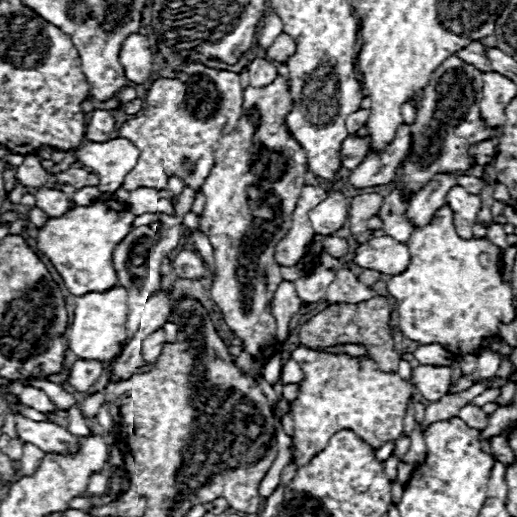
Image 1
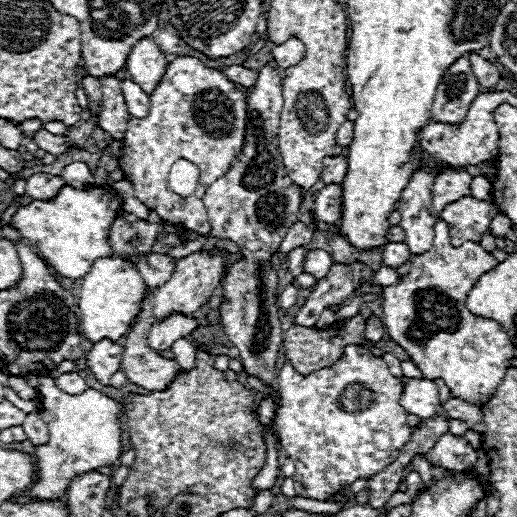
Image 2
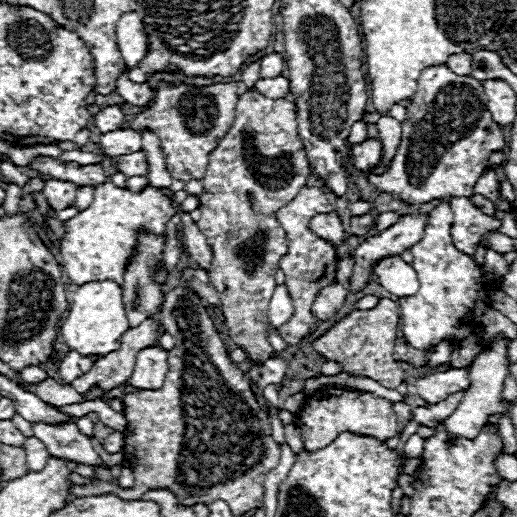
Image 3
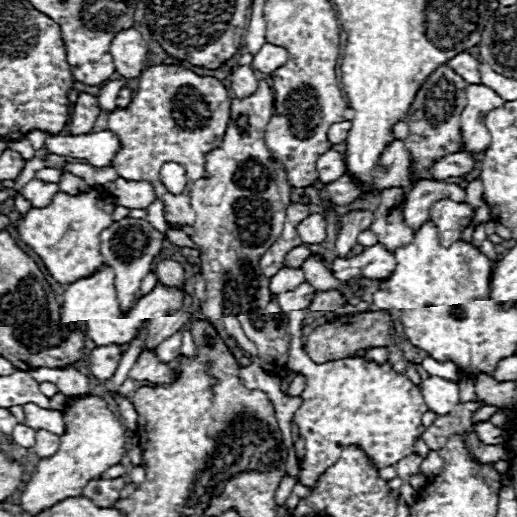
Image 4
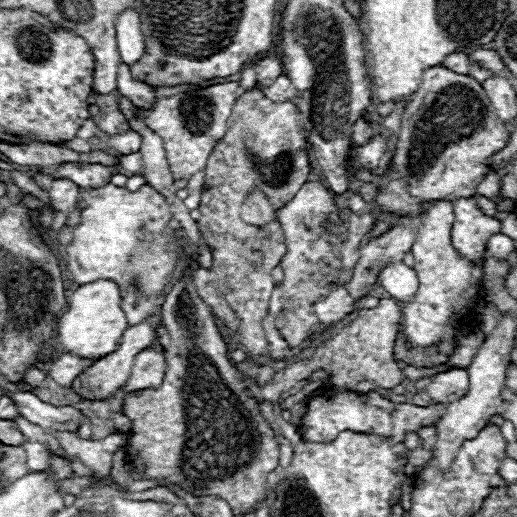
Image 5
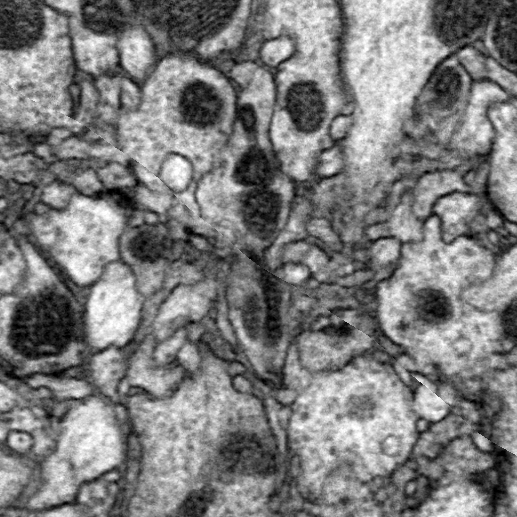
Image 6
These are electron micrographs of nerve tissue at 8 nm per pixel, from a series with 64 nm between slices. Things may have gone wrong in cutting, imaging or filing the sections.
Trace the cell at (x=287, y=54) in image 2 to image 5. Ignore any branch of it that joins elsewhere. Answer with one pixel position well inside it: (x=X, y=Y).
(x=268, y=70)

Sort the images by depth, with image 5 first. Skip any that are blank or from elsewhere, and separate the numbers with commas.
5, 3, 1, 4, 6, 2

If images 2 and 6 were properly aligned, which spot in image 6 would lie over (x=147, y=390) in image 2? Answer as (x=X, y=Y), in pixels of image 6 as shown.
(x=155, y=395)

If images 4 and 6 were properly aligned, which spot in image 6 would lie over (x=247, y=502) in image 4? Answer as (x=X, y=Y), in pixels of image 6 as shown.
(x=242, y=508)

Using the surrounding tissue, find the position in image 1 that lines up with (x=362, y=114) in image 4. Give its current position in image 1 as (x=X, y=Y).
(x=376, y=102)

